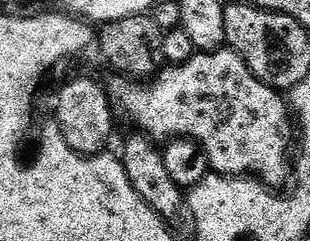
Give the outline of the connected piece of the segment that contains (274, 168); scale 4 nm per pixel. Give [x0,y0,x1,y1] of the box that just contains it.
[109,46,293,190]

